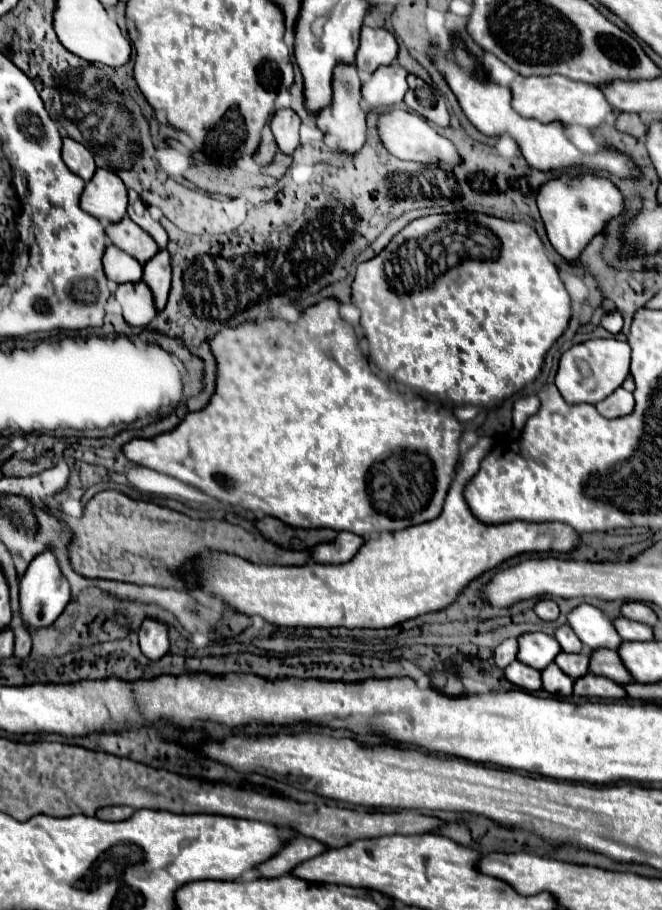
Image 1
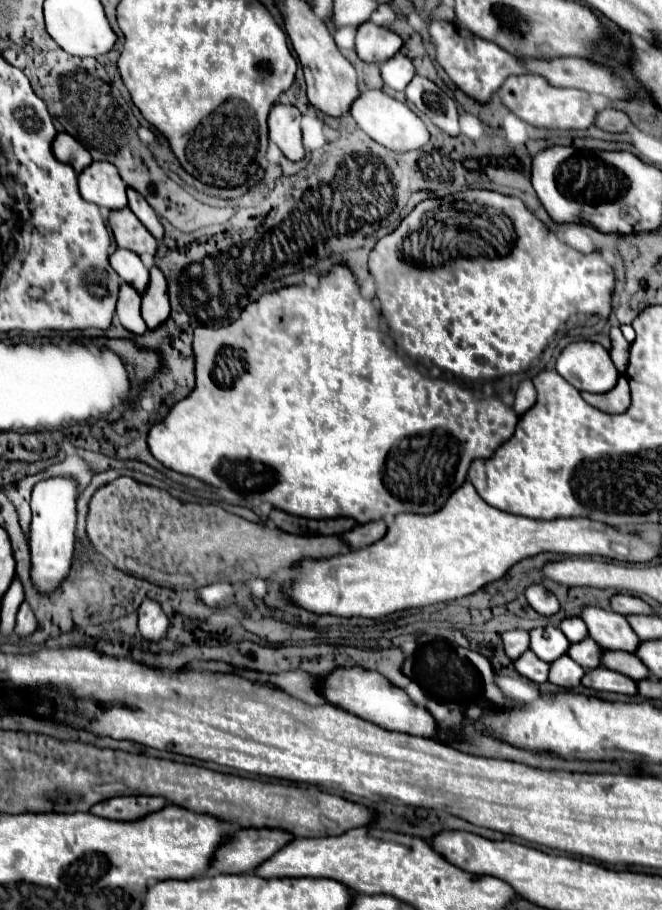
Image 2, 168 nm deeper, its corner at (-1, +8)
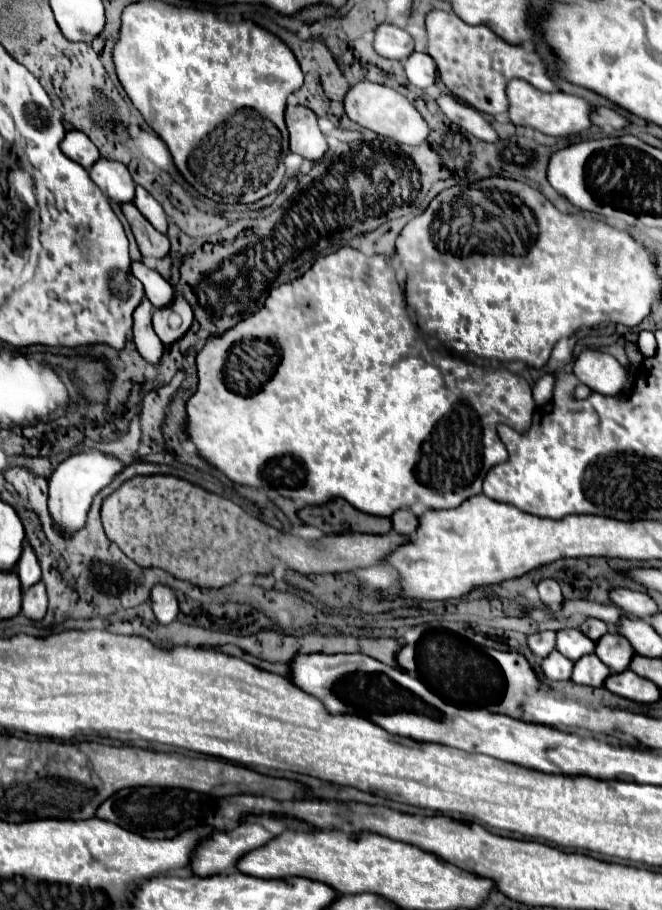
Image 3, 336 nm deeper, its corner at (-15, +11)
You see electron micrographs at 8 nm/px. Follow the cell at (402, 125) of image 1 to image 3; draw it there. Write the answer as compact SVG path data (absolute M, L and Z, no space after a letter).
M357 82L355 86L349 88L349 92L345 94L345 100L343 100L343 106L345 106L345 114L357 122L359 126L363 128L369 128L373 130L375 134L379 136L385 136L385 138L391 138L395 140L397 144L409 144L409 146L417 146L421 144L427 134L429 134L429 126L427 122L423 120L423 116L415 110L415 106L405 98L401 96L399 92L395 92L393 88L389 86L381 86L381 84L373 84L373 82Z

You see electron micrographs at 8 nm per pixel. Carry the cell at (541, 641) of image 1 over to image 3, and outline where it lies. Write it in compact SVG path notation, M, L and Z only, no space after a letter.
M571 628L571 630L561 630L557 632L557 650L567 656L569 660L579 660L581 656L593 654L595 650L595 642L587 636L583 636L583 632Z

